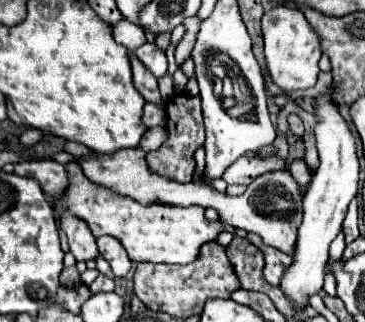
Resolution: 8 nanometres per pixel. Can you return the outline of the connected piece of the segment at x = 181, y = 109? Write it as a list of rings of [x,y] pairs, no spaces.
[[[179,93],[173,99],[169,99],[167,103],[167,141],[153,153],[147,153],[147,165],[151,167],[151,171],[165,175],[177,183],[189,183],[193,179],[193,171],[195,171],[195,159],[193,159],[193,151],[203,145],[205,141],[205,129],[203,129],[203,115],[201,115],[201,99],[199,97],[191,97],[187,93]]]

